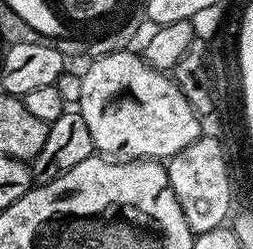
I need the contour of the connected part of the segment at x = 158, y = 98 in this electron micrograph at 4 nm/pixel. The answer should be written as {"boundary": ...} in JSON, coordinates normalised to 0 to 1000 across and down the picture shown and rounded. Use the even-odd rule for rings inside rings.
{"boundary":[[[506,197],[423,225],[391,225],[352,253],[356,269],[320,301],[328,390],[312,442],[328,486],[344,486],[344,518],[360,518],[360,566],[372,594],[403,627],[443,631],[462,647],[502,639],[664,647],[680,622],[739,598],[739,582],[794,554],[802,494],[696,329],[656,289],[617,285],[545,209],[538,221],[530,205]]]}

